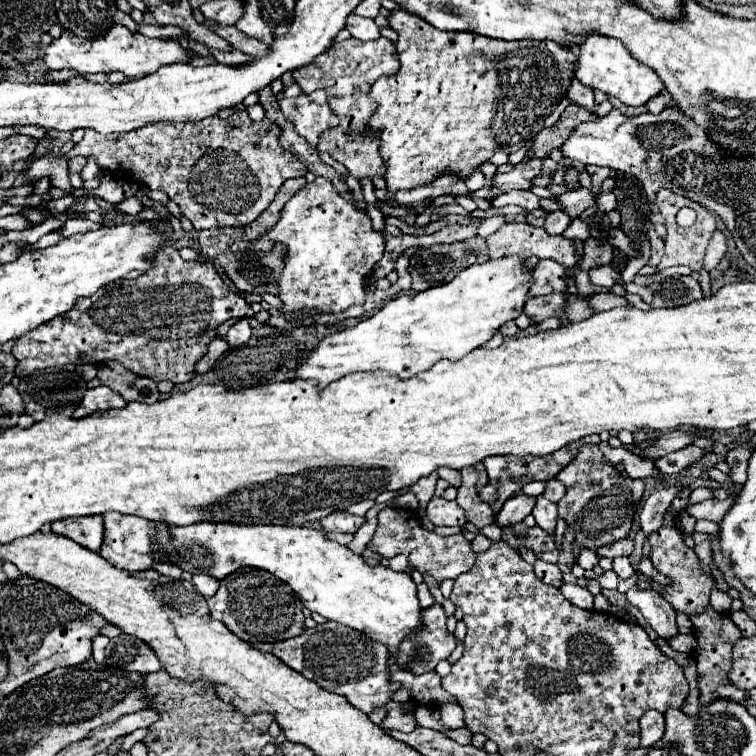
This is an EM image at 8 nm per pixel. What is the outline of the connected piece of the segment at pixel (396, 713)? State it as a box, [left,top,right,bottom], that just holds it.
[380,709,416,733]

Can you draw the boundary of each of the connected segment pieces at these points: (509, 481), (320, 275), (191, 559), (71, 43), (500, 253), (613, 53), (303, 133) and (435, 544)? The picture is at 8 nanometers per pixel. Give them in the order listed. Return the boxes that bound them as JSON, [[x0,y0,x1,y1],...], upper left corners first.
[[484,435,600,513],[232,177,384,325],[164,521,458,707],[44,23,190,77],[488,223,580,269],[574,33,664,107],[280,91,338,147],[368,507,476,583]]

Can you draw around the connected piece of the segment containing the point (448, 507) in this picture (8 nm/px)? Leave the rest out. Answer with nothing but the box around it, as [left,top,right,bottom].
[426,497,466,527]

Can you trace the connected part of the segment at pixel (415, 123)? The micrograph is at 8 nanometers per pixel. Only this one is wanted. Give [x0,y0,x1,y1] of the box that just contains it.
[368,9,576,191]

